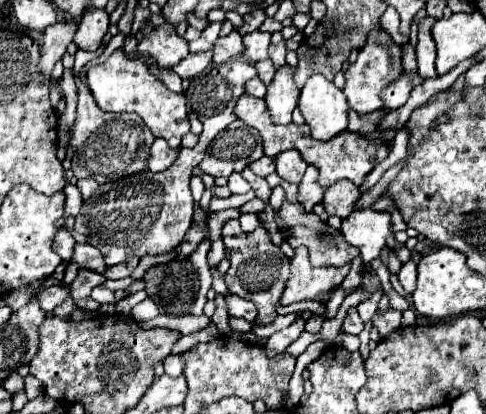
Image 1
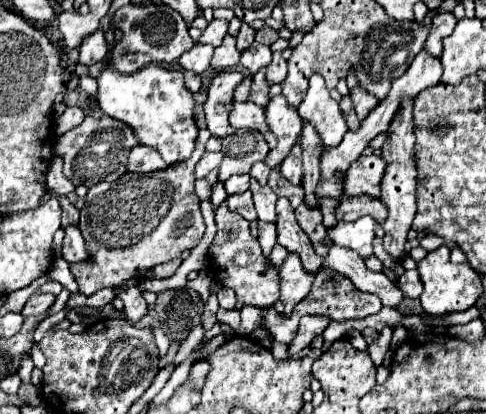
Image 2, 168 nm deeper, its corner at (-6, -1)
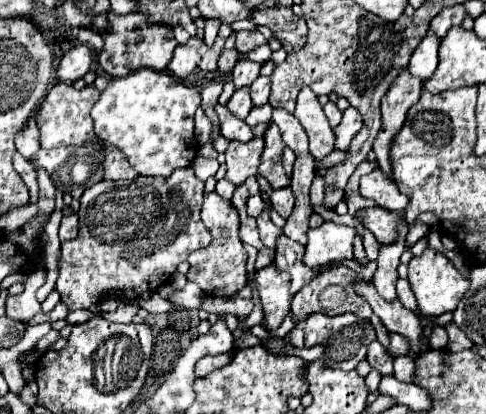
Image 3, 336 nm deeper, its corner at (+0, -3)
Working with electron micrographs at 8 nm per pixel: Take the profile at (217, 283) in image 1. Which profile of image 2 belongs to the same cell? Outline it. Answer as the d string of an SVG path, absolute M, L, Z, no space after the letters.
M243 306L240 310L241 325L236 333L240 336L250 335L256 328L262 326L262 311L254 306Z

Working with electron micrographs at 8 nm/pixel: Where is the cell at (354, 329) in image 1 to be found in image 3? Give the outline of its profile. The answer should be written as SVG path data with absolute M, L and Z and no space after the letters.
M378 341L370 343L370 347L368 347L368 363L370 363L370 367L376 369L382 377L392 373L392 357L386 353L386 349L384 349Z

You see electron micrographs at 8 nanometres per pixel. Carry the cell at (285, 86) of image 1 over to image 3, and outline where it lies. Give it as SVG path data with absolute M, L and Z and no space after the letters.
M270 123L266 135L264 135L264 151L262 151L262 159L260 159L260 169L258 169L258 175L266 177L270 187L278 189L278 187L288 187L290 185L290 179L286 177L286 173L282 171L282 149L286 147L282 137L280 137L280 131L274 123Z

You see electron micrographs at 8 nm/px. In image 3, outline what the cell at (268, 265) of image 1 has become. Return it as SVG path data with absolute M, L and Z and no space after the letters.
M208 193L204 195L204 205L202 205L202 221L212 233L212 243L204 249L194 251L188 257L190 271L186 275L188 281L196 283L206 295L212 297L234 297L244 285L246 285L246 261L248 255L242 247L242 241L238 239L238 213L234 207L230 207L228 199L222 199L218 193Z

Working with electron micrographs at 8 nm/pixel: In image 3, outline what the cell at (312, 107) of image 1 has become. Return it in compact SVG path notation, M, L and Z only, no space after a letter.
M310 87L300 89L294 117L302 123L304 131L308 133L310 155L314 155L316 161L324 159L334 149L334 133L322 111L322 105L318 103L318 97L312 93Z

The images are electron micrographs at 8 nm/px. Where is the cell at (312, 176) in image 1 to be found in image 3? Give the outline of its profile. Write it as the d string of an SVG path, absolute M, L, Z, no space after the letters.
M428 31L422 39L422 43L416 47L412 59L410 59L410 73L420 77L422 81L426 81L438 65L438 47L440 47L440 39L434 31Z

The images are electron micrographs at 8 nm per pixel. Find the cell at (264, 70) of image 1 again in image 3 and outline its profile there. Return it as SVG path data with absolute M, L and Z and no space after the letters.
M242 87L238 89L230 101L228 101L228 111L232 111L232 115L236 115L238 119L246 119L250 109L252 109L252 101L250 101L250 89L248 87Z

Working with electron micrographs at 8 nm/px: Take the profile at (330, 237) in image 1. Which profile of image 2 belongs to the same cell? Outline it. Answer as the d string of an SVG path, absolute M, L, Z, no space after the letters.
M328 245L328 255L324 257L326 269L332 269L344 277L348 277L356 289L376 293L382 301L382 305L398 307L402 301L402 291L392 283L384 273L374 273L366 267L364 259L358 253L352 253L352 249L344 249L338 245Z

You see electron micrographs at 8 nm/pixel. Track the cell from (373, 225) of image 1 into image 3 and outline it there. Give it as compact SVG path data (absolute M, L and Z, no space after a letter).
M322 223L318 229L310 229L304 263L308 267L322 267L330 261L354 259L352 255L354 235L356 229L336 223Z

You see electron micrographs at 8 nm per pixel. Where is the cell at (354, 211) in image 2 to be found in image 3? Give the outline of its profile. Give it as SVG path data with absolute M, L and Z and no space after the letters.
M372 207L358 213L358 221L374 233L378 243L394 243L394 235L398 235L398 219L402 219L400 213L384 211L382 207Z

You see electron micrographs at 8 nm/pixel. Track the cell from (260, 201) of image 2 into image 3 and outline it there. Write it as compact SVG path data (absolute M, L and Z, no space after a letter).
M262 211L256 221L258 221L258 231L260 231L260 239L262 239L264 247L276 249L276 239L278 239L278 235L280 235L282 231L270 221L268 211Z

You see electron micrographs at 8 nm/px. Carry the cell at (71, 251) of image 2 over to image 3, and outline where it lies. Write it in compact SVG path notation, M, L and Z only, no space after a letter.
M66 215L60 223L60 241L70 241L78 235L78 215Z

